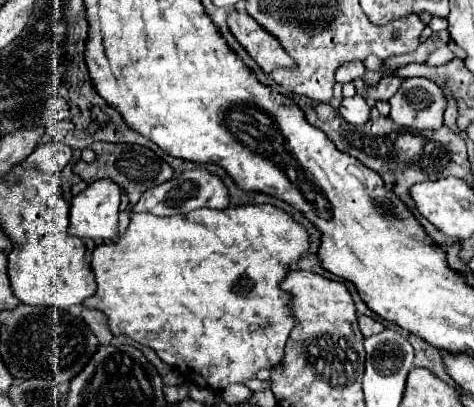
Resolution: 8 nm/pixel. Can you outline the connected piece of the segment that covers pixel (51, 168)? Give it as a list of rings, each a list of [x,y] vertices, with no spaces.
[[[46,143],[46,145],[38,145],[32,151],[32,155],[26,159],[26,163],[44,173],[56,175],[66,167],[70,157],[72,157],[72,151],[64,143]]]

